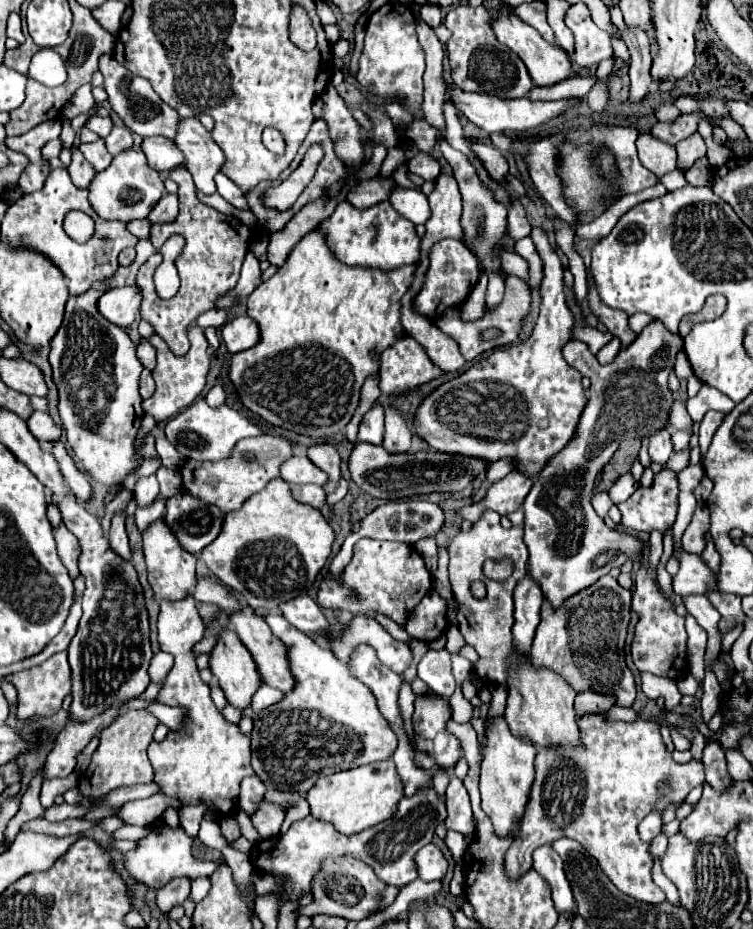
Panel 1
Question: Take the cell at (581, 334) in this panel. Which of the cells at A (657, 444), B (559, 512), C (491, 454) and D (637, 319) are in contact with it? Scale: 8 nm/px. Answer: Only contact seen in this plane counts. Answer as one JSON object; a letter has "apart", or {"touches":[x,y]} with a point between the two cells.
{"A":"apart","B":{"touches":[585,344]},"C":{"touches":[570,330]},"D":"apart"}

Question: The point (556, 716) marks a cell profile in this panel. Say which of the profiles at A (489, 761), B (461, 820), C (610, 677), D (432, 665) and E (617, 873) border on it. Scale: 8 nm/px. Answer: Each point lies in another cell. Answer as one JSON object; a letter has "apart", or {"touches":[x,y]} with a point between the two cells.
{"A":{"touches":[518,736]},"B":"apart","C":{"touches":[553,672]},"D":"apart","E":{"touches":[569,747]}}

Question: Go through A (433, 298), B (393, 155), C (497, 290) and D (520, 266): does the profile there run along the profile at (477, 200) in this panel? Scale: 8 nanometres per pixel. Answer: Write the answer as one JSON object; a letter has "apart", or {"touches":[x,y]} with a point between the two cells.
{"A":{"touches":[470,249]},"B":"apart","C":{"touches":[495,271]},"D":{"touches":[500,261]}}

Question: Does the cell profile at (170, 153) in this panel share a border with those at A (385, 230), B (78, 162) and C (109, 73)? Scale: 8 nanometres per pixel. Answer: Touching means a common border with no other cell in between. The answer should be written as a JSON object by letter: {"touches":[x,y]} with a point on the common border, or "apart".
{"A":"apart","B":"apart","C":{"touches":[159,135]}}

